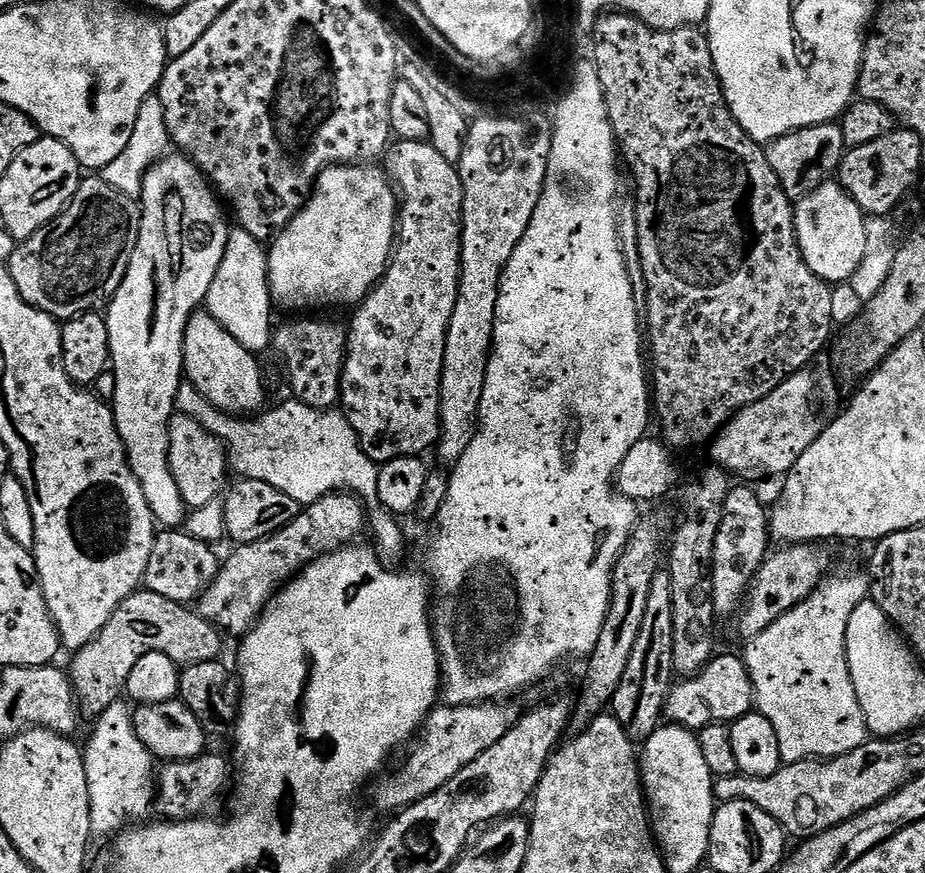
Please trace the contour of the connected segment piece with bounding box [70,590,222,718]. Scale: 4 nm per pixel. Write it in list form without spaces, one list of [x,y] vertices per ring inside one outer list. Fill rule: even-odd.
[[[137,590],[130,598],[126,598],[126,602],[122,602],[122,606],[118,606],[118,610],[110,618],[110,622],[106,622],[106,626],[102,626],[100,633],[71,657],[70,679],[72,689],[76,692],[77,705],[85,717],[101,716],[106,710],[106,706],[110,706],[115,700],[121,699],[125,695],[130,670],[134,670],[134,666],[138,663],[138,658],[142,658],[142,654],[161,652],[166,654],[166,658],[170,658],[181,666],[210,662],[221,655],[219,653],[220,639],[222,639],[220,629],[210,622],[206,622],[206,618],[202,618],[199,611],[193,610],[189,605],[170,602],[170,598],[162,598],[162,594]]]

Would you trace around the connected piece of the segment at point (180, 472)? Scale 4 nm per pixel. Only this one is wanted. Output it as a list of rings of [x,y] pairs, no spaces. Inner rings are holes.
[[[179,414],[172,417],[168,437],[170,471],[174,474],[174,482],[178,482],[178,491],[182,494],[185,505],[189,509],[201,508],[217,499],[225,487],[224,475],[229,475],[230,472],[228,457],[224,455],[224,445],[218,438],[211,436],[194,418]]]

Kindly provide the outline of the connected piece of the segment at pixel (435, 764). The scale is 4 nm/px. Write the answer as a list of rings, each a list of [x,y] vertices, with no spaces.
[[[489,702],[462,706],[449,704],[433,708],[432,713],[424,719],[419,733],[420,745],[405,758],[404,765],[393,776],[375,781],[377,784],[372,792],[372,800],[377,810],[387,814],[399,813],[446,786],[454,774],[470,766],[474,758],[490,750],[494,742],[502,739],[515,726],[518,712],[506,705],[504,702]]]

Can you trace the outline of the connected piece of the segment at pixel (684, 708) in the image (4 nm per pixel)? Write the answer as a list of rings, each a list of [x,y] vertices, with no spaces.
[[[713,655],[712,661],[698,675],[673,683],[666,705],[667,719],[673,725],[689,730],[699,730],[714,722],[731,725],[732,721],[753,711],[752,683],[743,659],[739,655],[720,655]]]

